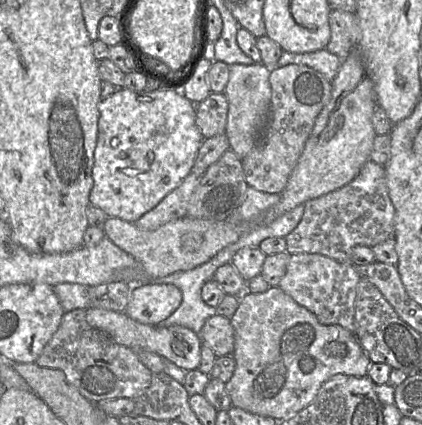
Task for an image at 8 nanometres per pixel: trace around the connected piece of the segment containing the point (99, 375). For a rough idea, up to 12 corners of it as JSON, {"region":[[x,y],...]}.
{"region":[[66,312],[35,362],[89,401],[130,398],[152,372],[128,347]]}

